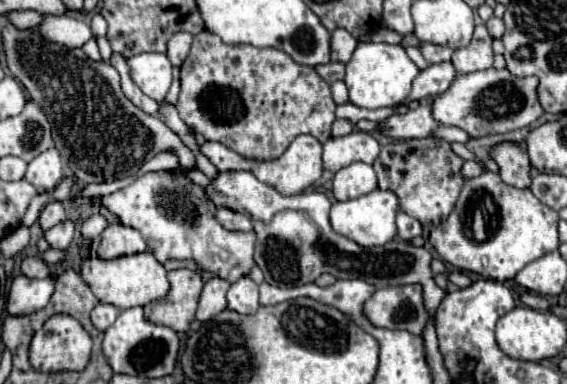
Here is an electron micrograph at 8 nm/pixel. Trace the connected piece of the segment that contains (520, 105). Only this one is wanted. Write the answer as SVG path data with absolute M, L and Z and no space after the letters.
M488 68L456 76L452 80L452 86L430 102L432 118L436 118L436 122L440 122L442 126L462 128L472 138L526 128L544 114L536 98L536 84L536 78L516 78L506 68Z

